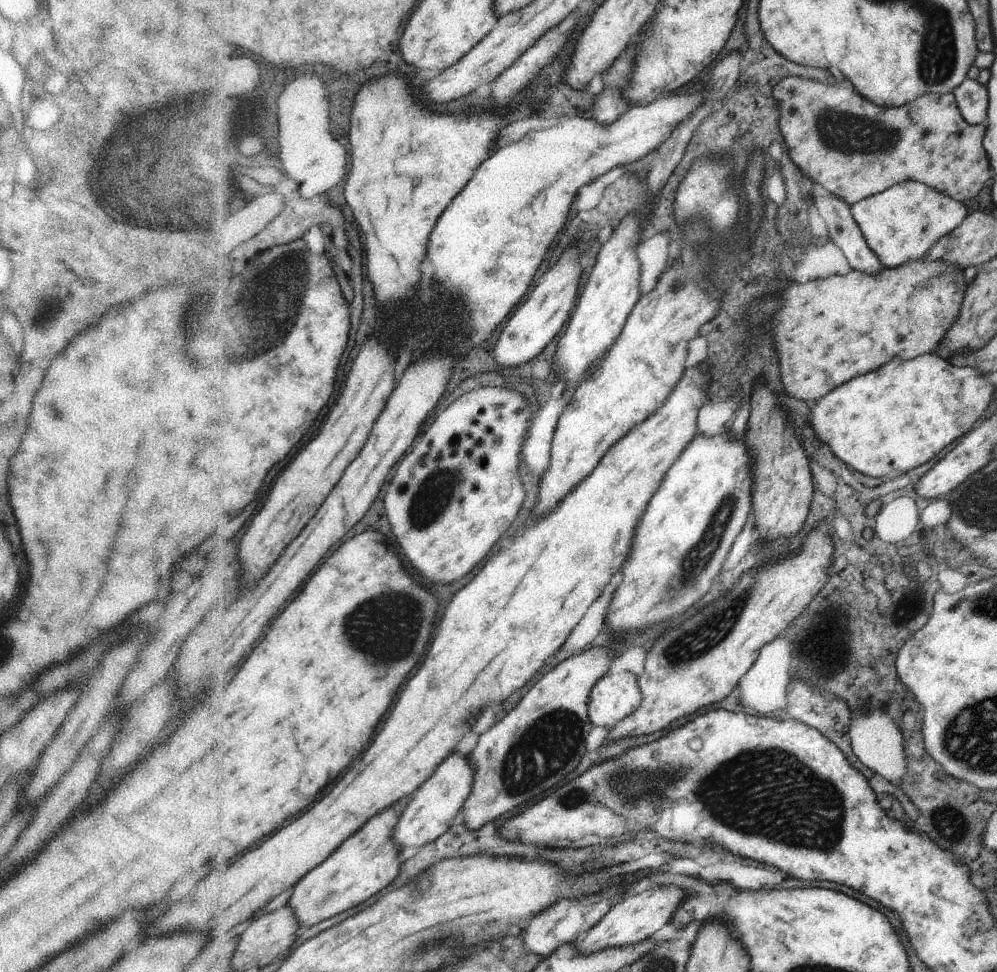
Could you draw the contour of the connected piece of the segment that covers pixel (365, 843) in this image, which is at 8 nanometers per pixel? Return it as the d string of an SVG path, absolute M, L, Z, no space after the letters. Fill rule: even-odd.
M410 799L400 806L390 806L377 814L362 830L344 842L324 864L312 870L294 888L288 905L296 910L296 916L304 928L320 924L337 914L364 904L372 896L380 894L396 882L396 878L400 878L402 866L411 855L400 852L400 848L394 842L394 834L408 804Z

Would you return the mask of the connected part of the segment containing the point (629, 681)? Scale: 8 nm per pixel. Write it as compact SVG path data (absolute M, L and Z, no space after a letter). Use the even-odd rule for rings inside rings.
M632 671L605 676L592 689L588 718L593 726L610 729L634 713L643 698L639 680Z

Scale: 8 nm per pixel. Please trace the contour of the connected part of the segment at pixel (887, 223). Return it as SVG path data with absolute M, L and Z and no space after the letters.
M914 181L895 184L850 207L864 240L870 250L880 256L880 262L884 262L886 268L896 268L922 258L934 242L952 234L952 230L956 230L969 213L963 202Z

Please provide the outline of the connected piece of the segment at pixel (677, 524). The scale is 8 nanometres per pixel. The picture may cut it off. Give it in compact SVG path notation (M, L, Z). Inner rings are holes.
M727 429L712 438L697 436L668 470L663 485L656 490L656 498L648 502L648 510L636 524L632 550L621 566L622 581L604 614L604 630L610 634L611 642L628 641L628 636L644 634L656 624L678 620L710 590L732 542L740 534L744 522L750 520L752 512L754 474L750 466L754 460L744 438L746 431L740 436L732 436Z

